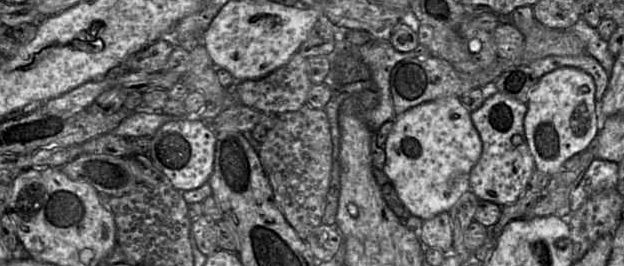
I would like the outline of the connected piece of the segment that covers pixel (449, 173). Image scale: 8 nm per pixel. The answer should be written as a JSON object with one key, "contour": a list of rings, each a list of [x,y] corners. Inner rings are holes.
{"contour":[[[455,96],[444,97],[434,101],[419,104],[407,110],[402,115],[394,118],[394,128],[391,131],[385,144],[386,162],[384,171],[390,179],[390,183],[395,188],[399,199],[402,201],[407,210],[414,216],[417,216],[423,220],[428,220],[438,215],[439,213],[449,212],[450,209],[459,200],[459,198],[466,191],[470,190],[470,173],[481,156],[482,147],[482,140],[480,135],[471,120],[471,113],[463,106],[460,98]]]}

